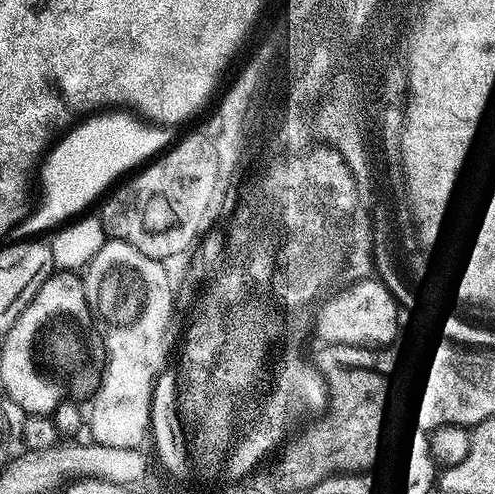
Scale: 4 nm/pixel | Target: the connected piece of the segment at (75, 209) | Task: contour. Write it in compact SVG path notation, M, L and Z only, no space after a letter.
M103 109L80 118L78 122L72 131L65 132L59 140L56 138L42 156L39 187L43 196L18 224L20 236L42 236L42 231L50 232L86 212L90 208L87 206L103 190L106 192L120 177L156 158L172 142L170 126L156 125L127 109Z

